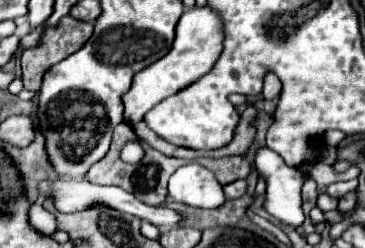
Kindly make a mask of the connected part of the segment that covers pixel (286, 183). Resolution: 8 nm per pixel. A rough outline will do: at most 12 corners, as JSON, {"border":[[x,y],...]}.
{"border":[[269,147],[255,151],[265,181],[263,209],[277,221],[305,221],[301,187],[307,173]]}

